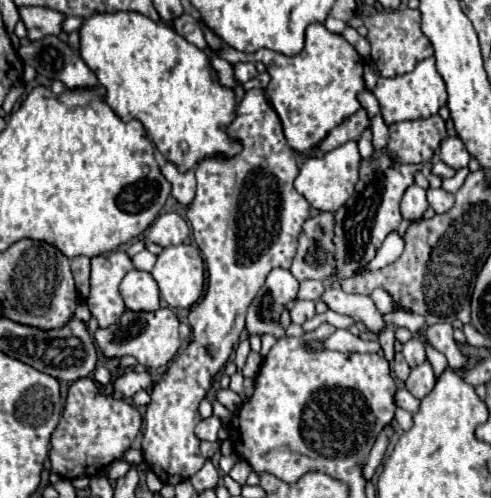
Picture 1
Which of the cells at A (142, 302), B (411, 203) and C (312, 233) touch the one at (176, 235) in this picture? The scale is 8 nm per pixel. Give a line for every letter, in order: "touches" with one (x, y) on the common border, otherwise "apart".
A: apart
B: apart
C: apart

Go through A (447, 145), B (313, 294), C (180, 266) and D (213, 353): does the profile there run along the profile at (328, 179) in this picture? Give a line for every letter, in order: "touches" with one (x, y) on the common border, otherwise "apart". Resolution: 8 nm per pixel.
A: apart
B: apart
C: apart
D: touches (298, 191)

